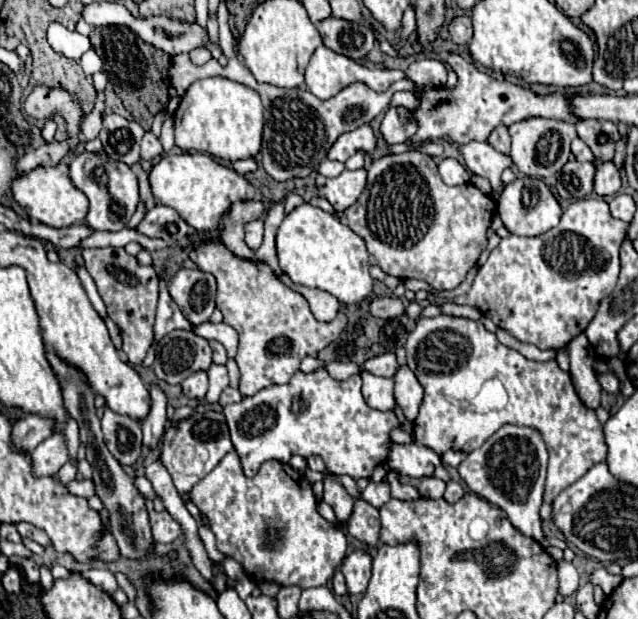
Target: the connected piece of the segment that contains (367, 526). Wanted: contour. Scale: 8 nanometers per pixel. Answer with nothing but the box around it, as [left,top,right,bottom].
[337,476,379,544]

